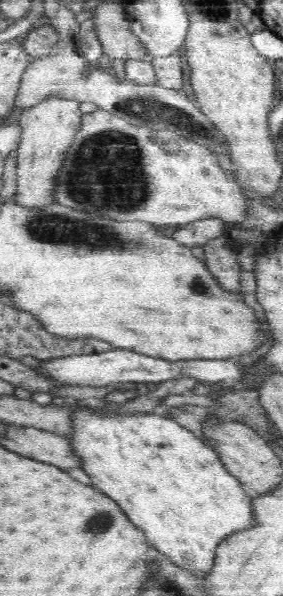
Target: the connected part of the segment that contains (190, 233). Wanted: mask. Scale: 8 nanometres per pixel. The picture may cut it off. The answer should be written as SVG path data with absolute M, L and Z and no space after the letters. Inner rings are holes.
M219 218L201 219L182 225L173 233L173 239L190 248L203 246L209 239L225 235L227 225Z

